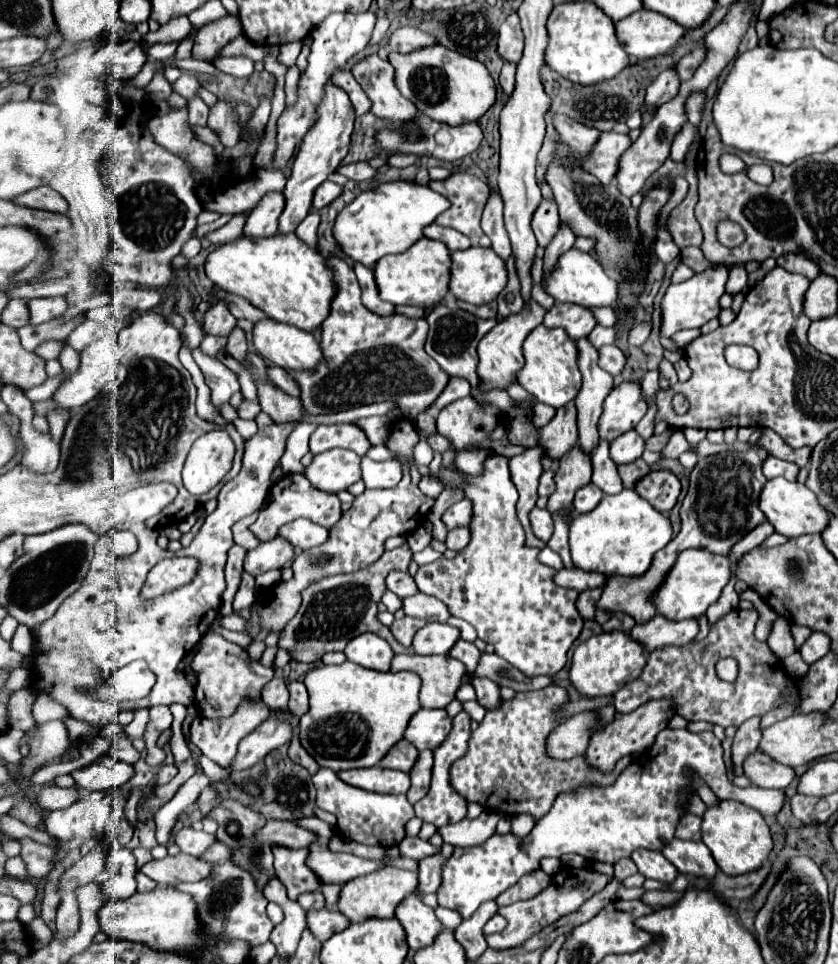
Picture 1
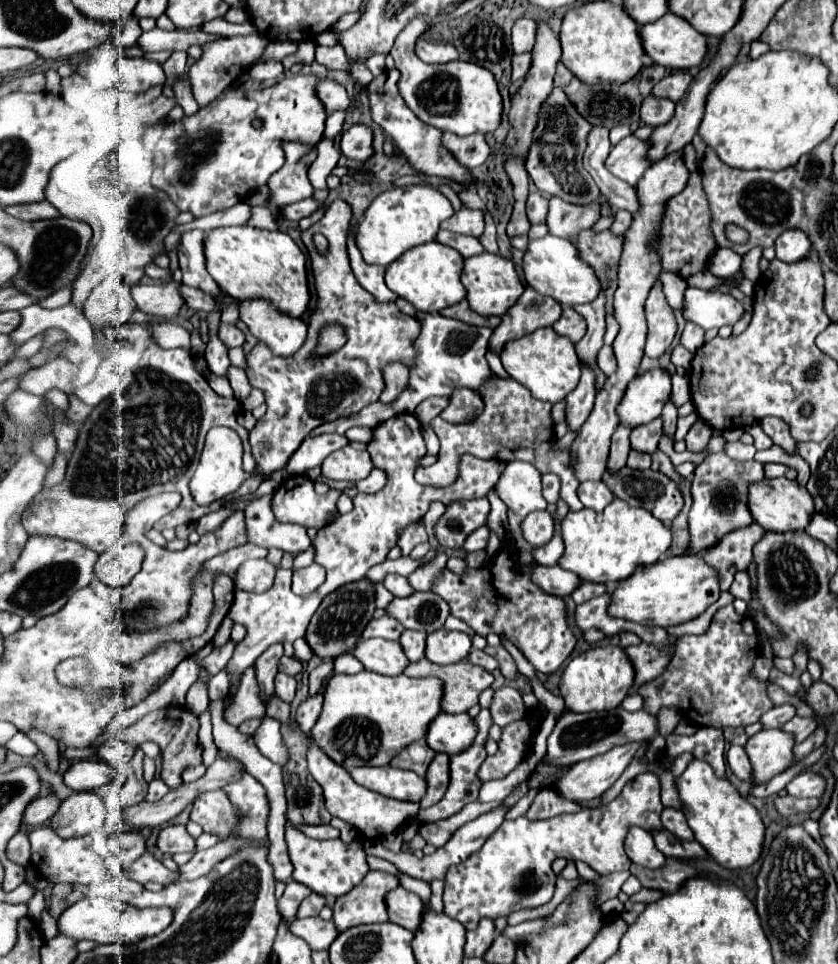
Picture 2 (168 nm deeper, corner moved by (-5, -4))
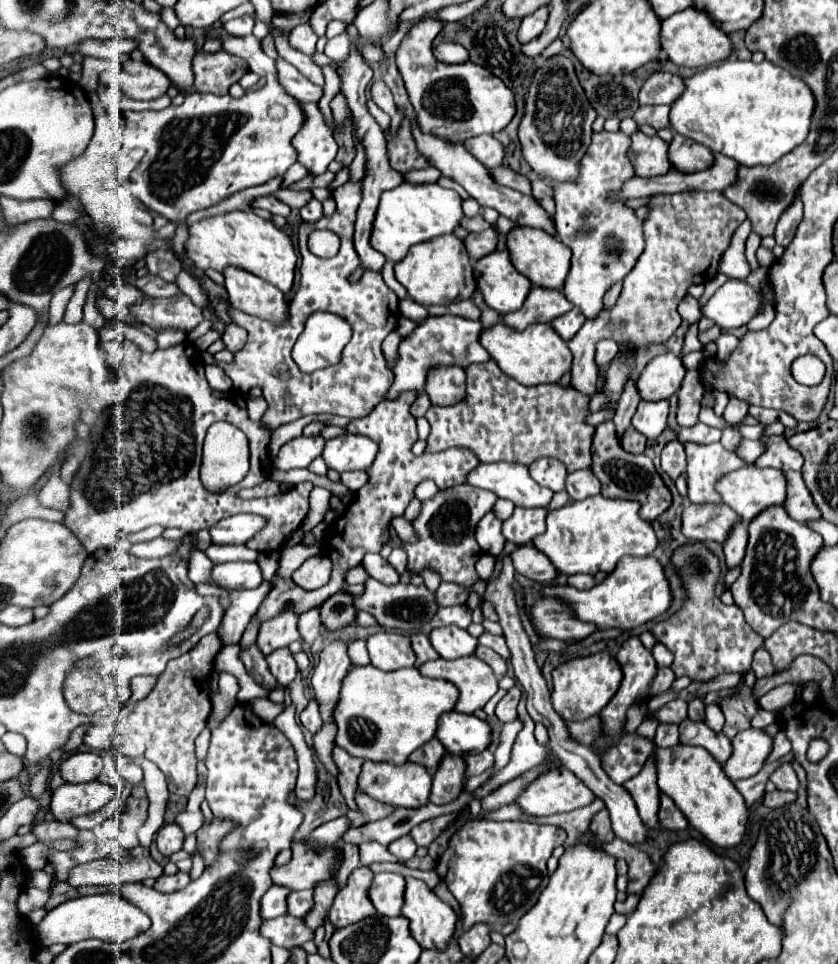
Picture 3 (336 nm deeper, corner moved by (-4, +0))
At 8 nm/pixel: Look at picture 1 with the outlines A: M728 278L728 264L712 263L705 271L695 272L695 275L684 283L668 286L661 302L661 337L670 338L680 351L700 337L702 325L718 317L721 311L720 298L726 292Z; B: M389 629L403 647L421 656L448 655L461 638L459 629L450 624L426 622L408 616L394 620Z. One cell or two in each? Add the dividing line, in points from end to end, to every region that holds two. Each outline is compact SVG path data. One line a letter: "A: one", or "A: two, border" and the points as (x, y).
A: two, border (699, 329), (684, 328), (670, 338)
B: two, border (427, 622), (412, 638), (410, 648)

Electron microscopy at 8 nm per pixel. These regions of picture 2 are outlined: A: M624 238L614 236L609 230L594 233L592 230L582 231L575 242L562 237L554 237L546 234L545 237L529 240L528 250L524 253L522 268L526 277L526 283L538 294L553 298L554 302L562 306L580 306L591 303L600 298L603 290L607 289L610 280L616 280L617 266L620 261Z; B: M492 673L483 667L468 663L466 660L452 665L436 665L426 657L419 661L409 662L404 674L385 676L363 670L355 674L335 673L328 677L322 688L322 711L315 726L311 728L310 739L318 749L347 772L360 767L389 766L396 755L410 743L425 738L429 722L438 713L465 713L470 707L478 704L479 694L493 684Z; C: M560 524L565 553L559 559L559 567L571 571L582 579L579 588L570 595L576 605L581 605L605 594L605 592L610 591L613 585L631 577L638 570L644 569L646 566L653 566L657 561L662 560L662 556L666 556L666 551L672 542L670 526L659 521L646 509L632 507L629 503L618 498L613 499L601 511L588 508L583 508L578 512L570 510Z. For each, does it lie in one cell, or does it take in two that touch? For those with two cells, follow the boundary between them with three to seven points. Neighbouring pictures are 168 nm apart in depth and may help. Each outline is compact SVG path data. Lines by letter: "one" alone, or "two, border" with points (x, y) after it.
A: two, border (574, 242), (573, 244), (577, 248), (579, 255), (593, 268), (604, 289)
B: two, border (404, 674), (412, 677), (436, 676), (441, 681), (439, 707), (442, 711)
C: two, border (582, 581), (603, 582), (609, 588)

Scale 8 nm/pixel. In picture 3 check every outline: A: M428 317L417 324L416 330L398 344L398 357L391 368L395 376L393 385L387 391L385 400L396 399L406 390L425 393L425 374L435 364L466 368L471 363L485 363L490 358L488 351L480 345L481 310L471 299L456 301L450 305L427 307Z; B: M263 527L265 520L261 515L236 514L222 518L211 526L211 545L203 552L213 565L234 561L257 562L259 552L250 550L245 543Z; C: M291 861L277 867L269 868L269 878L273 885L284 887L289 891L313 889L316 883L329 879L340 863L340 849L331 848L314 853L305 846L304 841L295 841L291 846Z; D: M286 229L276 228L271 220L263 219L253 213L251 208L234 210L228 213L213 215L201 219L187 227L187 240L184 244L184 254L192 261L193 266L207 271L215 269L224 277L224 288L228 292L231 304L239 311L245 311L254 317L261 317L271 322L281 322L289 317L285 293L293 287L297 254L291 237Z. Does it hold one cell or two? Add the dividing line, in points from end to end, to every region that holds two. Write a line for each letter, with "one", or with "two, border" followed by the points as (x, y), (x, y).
A: two, border (428, 316), (451, 313), (478, 320)
B: two, border (211, 544), (228, 544), (244, 544)
C: one
D: two, border (221, 272), (226, 266), (237, 266), (274, 284), (284, 293)

